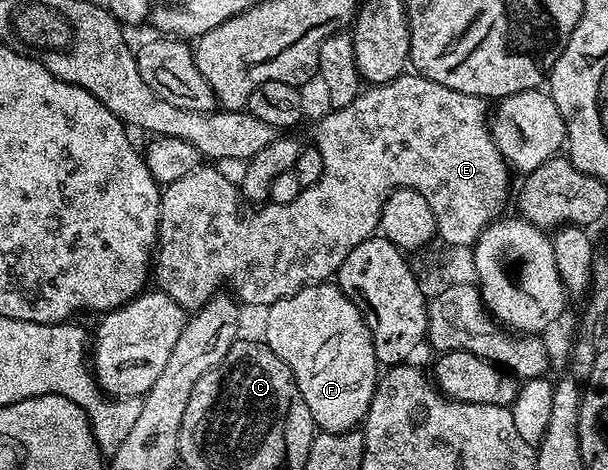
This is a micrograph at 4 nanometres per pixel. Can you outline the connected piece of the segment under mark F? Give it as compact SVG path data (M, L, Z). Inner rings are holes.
M333 282L315 283L294 295L284 297L265 308L266 336L264 342L292 369L298 383L300 397L312 413L312 421L319 432L353 431L365 420L372 405L374 390L378 388L380 364L372 345L370 331L358 306Z

